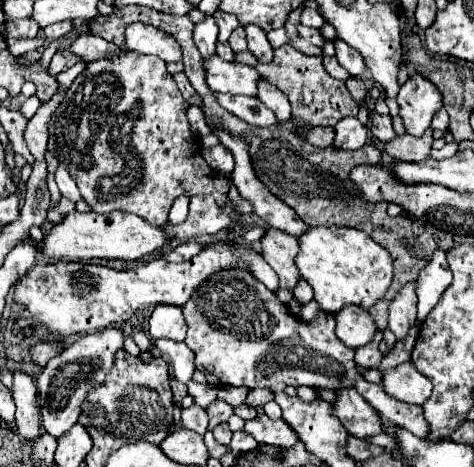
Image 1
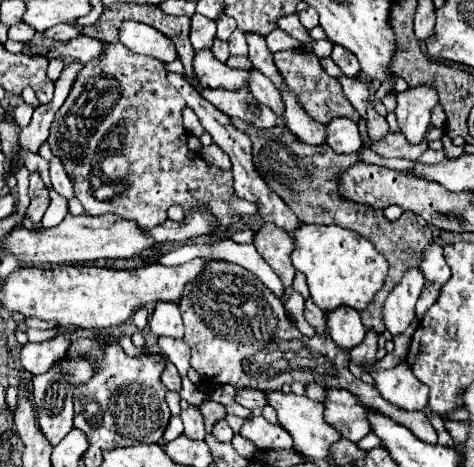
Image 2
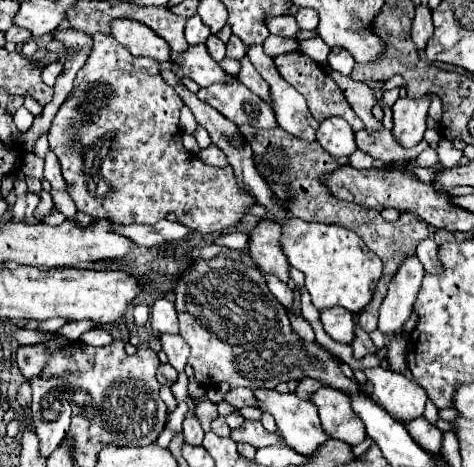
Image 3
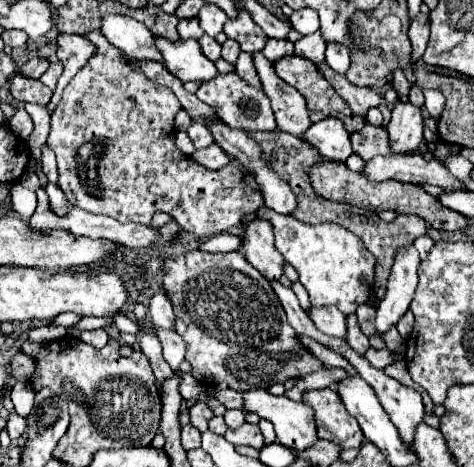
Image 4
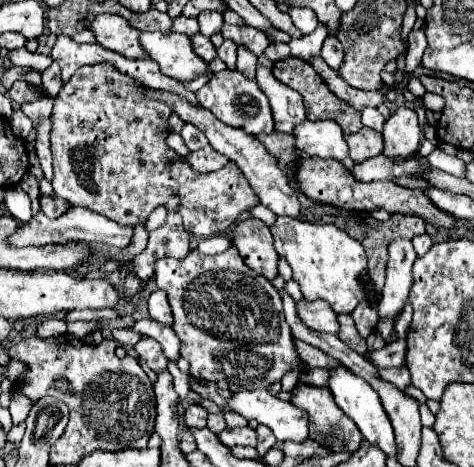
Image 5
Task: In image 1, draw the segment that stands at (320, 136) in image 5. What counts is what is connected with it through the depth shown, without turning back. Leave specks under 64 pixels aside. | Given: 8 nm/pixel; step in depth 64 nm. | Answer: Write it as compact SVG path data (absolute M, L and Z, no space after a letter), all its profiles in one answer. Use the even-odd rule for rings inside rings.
M342 118L334 126L334 146L338 150L358 150L368 142L368 128L358 118Z

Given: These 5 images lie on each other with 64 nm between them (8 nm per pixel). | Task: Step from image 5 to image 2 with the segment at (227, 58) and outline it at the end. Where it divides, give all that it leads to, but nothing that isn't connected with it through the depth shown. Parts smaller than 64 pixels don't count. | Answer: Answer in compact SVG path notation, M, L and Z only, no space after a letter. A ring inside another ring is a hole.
M234 30L232 32L232 36L228 38L228 46L230 46L230 54L232 56L246 56L248 54L246 36L240 30Z

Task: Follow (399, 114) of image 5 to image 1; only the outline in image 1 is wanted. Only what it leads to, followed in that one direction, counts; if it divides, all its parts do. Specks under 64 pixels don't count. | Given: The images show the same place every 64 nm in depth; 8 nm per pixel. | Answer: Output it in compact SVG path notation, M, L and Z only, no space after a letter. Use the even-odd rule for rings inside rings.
M422 76L408 78L400 88L396 100L400 106L400 118L410 136L422 136L430 126L434 112L442 108L438 88Z

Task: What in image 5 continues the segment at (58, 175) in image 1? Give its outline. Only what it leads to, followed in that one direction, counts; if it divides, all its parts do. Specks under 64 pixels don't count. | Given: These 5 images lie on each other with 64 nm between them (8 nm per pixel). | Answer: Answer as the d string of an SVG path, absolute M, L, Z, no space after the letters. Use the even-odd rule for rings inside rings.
M40 118L36 124L36 156L44 170L44 176L52 178L52 154L50 154L50 130L52 118Z

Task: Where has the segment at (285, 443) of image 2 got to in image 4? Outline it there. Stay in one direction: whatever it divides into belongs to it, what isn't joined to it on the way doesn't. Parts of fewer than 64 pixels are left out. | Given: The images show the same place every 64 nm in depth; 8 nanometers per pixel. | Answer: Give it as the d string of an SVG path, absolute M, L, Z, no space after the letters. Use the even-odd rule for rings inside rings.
M242 424L240 428L236 428L236 430L226 430L224 432L224 438L230 442L230 444L234 444L234 446L238 446L238 444L246 444L246 446L252 446L252 448L262 448L264 446L264 438L260 436L260 430L258 430L258 426L254 426L254 424Z

